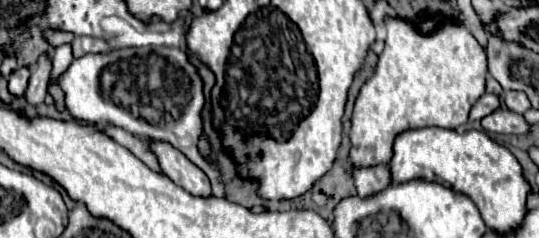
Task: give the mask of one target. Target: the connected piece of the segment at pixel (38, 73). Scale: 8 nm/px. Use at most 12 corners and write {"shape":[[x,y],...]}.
{"shape":[[43,53],[31,71],[25,91],[29,103],[45,99],[51,55]]}

